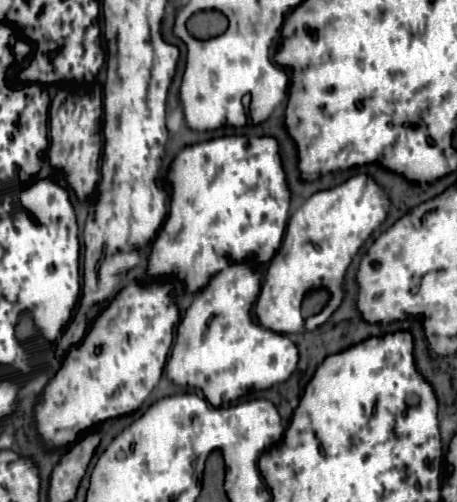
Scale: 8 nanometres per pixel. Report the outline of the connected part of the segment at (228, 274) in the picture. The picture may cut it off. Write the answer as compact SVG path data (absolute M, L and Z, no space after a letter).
M230 264L222 272L218 272L206 284L206 288L196 292L192 304L186 308L182 320L178 322L174 346L164 368L164 376L178 386L190 386L190 388L202 390L204 398L212 406L228 406L230 402L250 392L266 390L278 382L288 380L288 376L296 368L298 350L286 336L266 330L258 322L254 322L252 306L254 306L258 292L260 292L260 272L254 266Z

